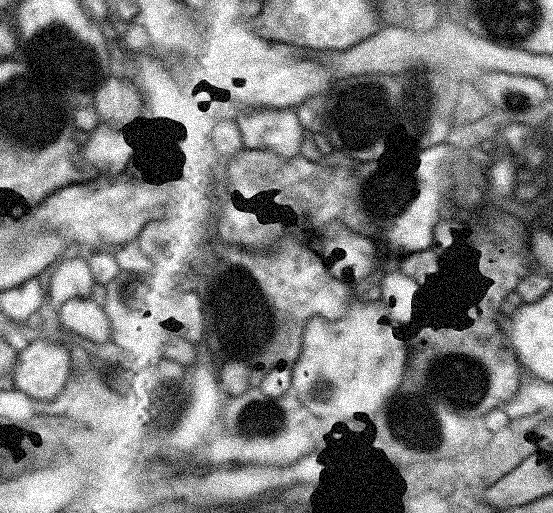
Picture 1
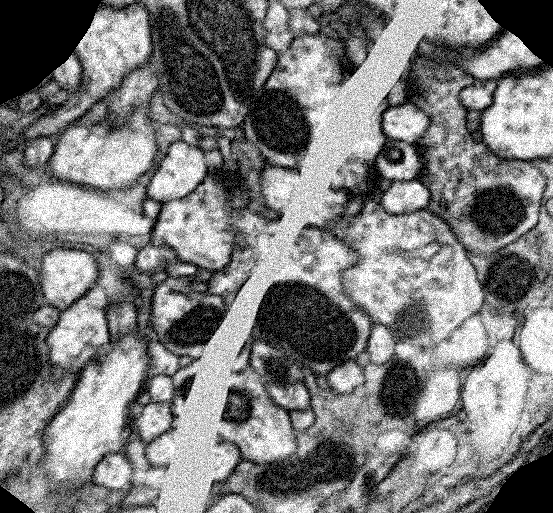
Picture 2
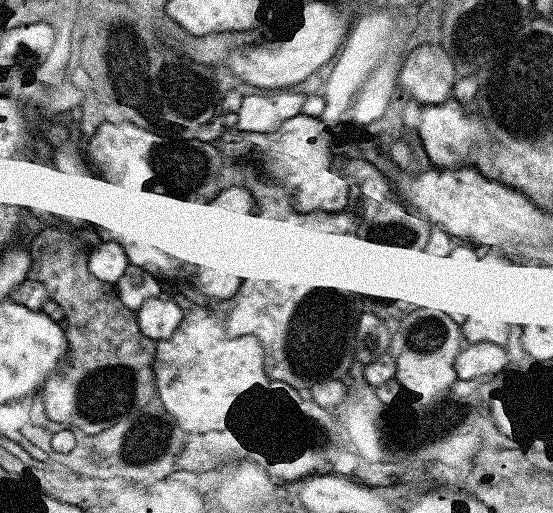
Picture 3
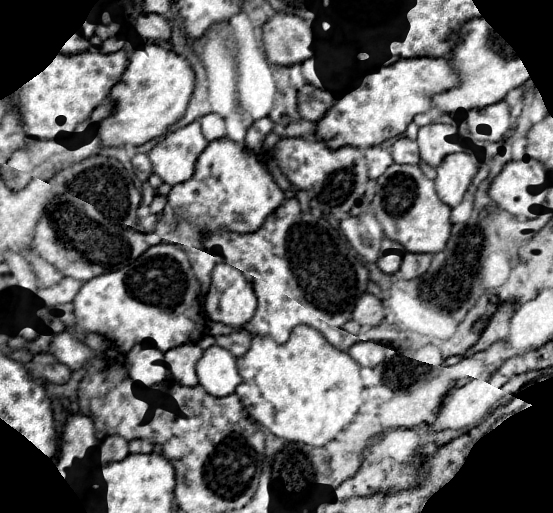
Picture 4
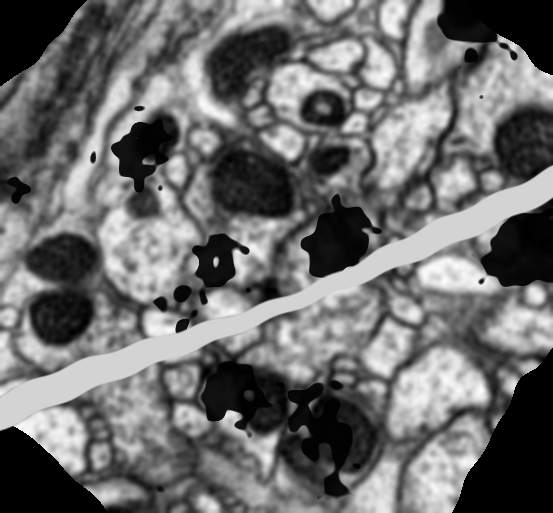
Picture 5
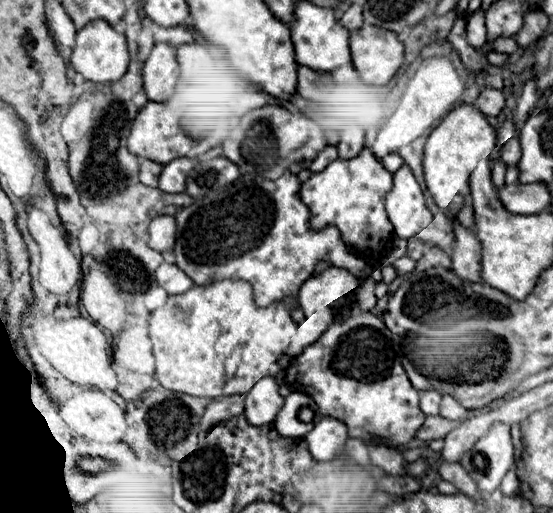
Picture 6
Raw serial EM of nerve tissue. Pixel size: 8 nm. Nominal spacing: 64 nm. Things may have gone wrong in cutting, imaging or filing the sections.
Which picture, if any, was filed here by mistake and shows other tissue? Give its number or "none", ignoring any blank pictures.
none

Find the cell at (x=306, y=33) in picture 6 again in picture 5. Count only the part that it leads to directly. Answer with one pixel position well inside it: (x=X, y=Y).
(x=452, y=184)

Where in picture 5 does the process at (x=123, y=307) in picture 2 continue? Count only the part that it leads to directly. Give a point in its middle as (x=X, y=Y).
(x=420, y=199)

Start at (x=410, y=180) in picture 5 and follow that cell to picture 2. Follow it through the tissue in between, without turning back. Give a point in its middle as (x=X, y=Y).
(x=93, y=425)

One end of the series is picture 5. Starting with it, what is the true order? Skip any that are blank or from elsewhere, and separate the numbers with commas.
5, 1, 4, 3, 6, 2

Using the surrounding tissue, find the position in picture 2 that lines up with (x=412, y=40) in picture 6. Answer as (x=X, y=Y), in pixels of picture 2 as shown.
(x=32, y=251)

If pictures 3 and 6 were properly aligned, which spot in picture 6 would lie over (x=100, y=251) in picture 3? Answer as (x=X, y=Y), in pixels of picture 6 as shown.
(x=340, y=442)

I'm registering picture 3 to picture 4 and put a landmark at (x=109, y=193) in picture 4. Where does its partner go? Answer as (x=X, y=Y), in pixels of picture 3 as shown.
(x=189, y=99)

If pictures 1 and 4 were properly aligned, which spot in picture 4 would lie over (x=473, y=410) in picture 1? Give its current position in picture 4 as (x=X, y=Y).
(x=237, y=502)

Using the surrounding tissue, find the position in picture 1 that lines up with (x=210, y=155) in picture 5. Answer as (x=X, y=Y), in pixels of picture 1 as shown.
(x=245, y=362)

